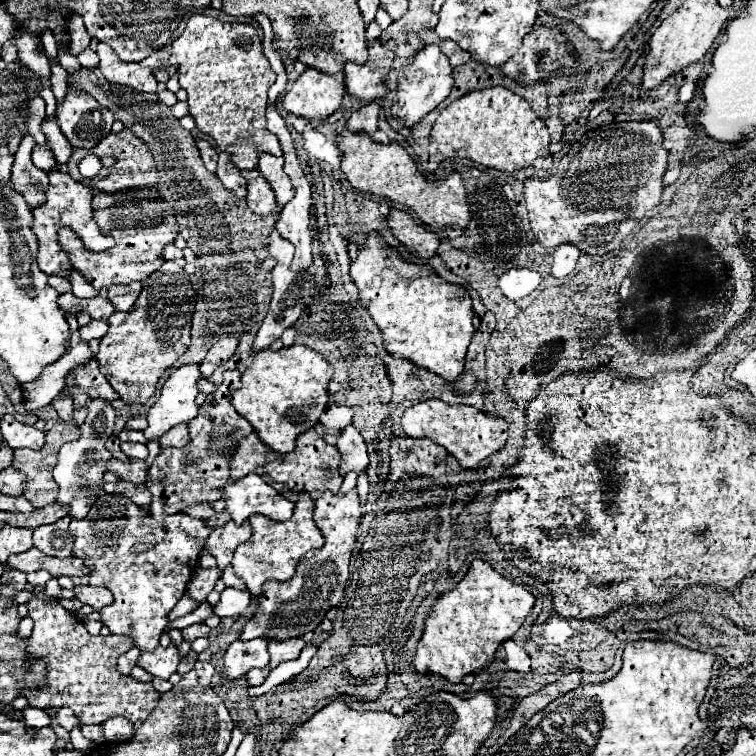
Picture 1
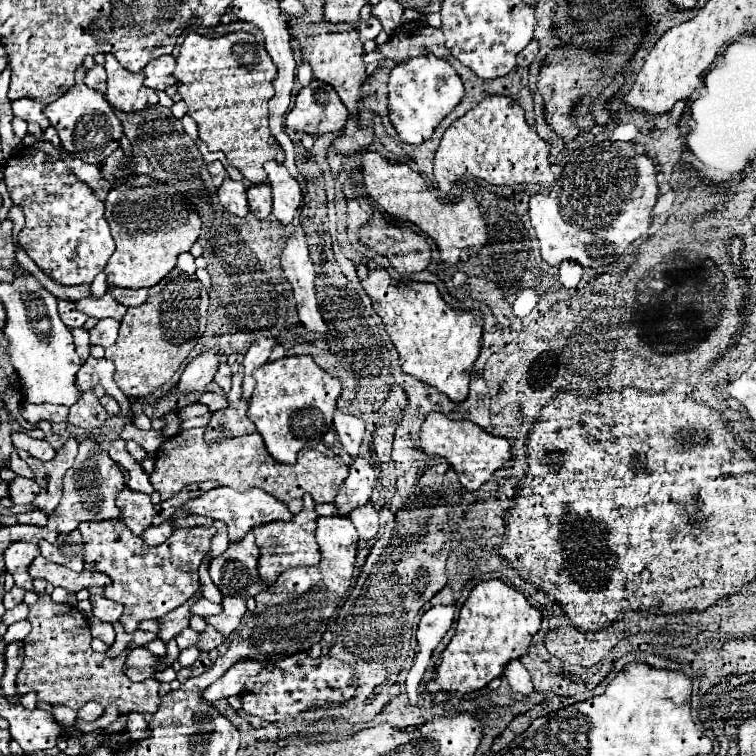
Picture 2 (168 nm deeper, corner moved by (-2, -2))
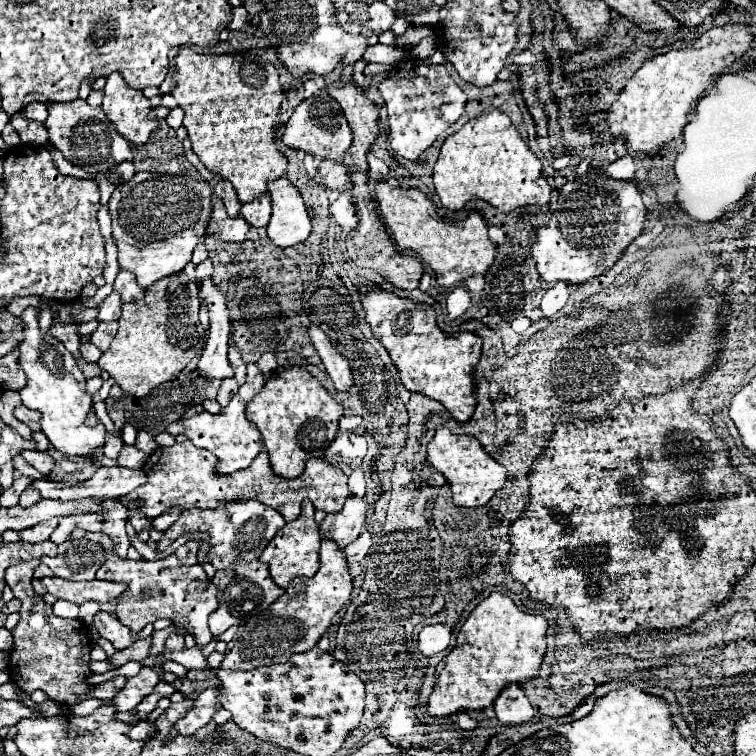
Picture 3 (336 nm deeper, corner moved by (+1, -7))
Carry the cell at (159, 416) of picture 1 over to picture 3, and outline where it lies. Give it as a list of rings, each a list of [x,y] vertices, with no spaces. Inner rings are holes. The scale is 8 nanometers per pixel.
[[[210,277],[198,279],[200,283],[200,303],[206,303],[210,315],[210,331],[198,363],[198,373],[208,379],[234,377],[234,370],[228,360],[230,338],[230,315],[226,307],[224,293],[212,283]]]

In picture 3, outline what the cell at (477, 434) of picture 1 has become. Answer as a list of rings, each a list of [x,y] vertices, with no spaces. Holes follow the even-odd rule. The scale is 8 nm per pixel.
[[[438,427],[428,445],[428,463],[446,477],[452,489],[452,503],[458,507],[484,507],[506,483],[506,469],[494,461],[474,437],[454,435],[446,427]]]

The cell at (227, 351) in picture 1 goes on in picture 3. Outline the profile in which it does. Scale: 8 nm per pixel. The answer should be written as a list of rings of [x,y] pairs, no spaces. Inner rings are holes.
[[[224,379],[224,381],[222,381],[222,385],[220,385],[220,391],[218,391],[216,401],[218,401],[222,407],[226,407],[226,405],[228,405],[228,401],[232,399],[232,395],[236,395],[238,387],[240,387],[240,385],[236,383],[236,379]]]

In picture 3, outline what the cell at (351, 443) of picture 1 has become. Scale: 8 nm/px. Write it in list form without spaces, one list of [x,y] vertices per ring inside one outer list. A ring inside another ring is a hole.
[[[348,497],[344,503],[344,509],[334,515],[326,515],[326,519],[320,523],[320,533],[324,539],[336,541],[340,549],[344,549],[348,543],[356,541],[358,535],[364,529],[366,519],[366,501],[360,497]]]

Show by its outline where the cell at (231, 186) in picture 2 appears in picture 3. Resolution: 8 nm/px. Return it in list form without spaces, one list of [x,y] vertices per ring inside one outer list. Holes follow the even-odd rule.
[[[220,199],[214,200],[212,219],[208,223],[208,235],[218,237],[224,243],[242,243],[246,239],[248,223],[242,217],[228,217],[224,203]]]

